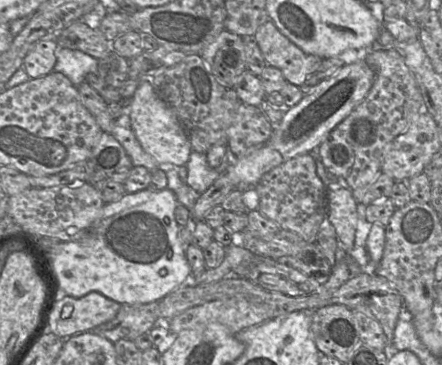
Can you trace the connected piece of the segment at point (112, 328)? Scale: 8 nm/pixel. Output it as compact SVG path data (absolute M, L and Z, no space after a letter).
M158 302L138 305L121 305L116 316L91 332L113 344L121 339L134 340L149 332L159 317Z

